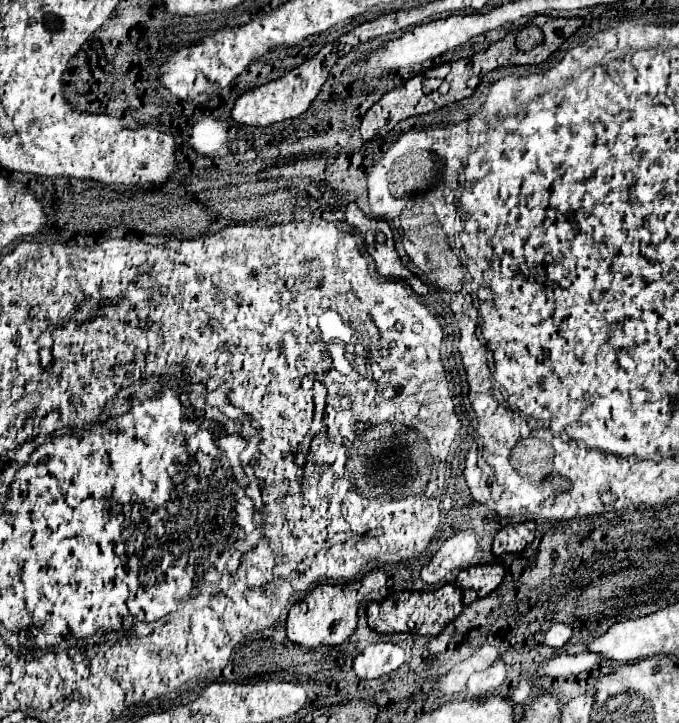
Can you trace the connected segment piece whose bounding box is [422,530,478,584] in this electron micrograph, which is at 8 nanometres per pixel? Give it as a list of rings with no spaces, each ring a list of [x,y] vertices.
[[[472,530],[454,534],[434,554],[434,558],[422,566],[422,580],[426,584],[440,584],[452,570],[464,570],[472,566],[478,550],[478,542]]]

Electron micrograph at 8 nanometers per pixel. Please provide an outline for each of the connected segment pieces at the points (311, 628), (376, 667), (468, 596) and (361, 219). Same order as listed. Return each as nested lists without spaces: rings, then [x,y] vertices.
[[[356,582],[348,586],[322,584],[314,588],[302,600],[306,608],[302,608],[302,602],[300,602],[300,604],[294,604],[292,610],[288,612],[288,620],[286,620],[288,640],[294,644],[302,644],[306,648],[318,648],[318,646],[336,648],[346,640],[350,640],[350,636],[356,632],[356,626],[358,626],[358,604],[362,600],[362,586],[364,582]]]
[[[392,642],[370,644],[354,658],[354,672],[362,680],[374,680],[390,674],[404,662],[404,650]]]
[[[474,566],[458,574],[456,586],[462,590],[462,602],[468,606],[478,598],[488,596],[504,580],[504,566]]]
[[[352,202],[352,204],[348,204],[348,208],[346,208],[346,222],[348,222],[350,226],[354,226],[354,228],[366,228],[368,222],[370,222],[370,218],[366,218],[366,216],[362,214],[362,210]]]

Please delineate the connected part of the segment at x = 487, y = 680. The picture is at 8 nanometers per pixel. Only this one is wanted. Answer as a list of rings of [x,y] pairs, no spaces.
[[[504,663],[496,664],[484,672],[476,673],[467,682],[467,692],[470,696],[482,696],[486,692],[495,690],[500,682],[504,680],[506,669]]]

